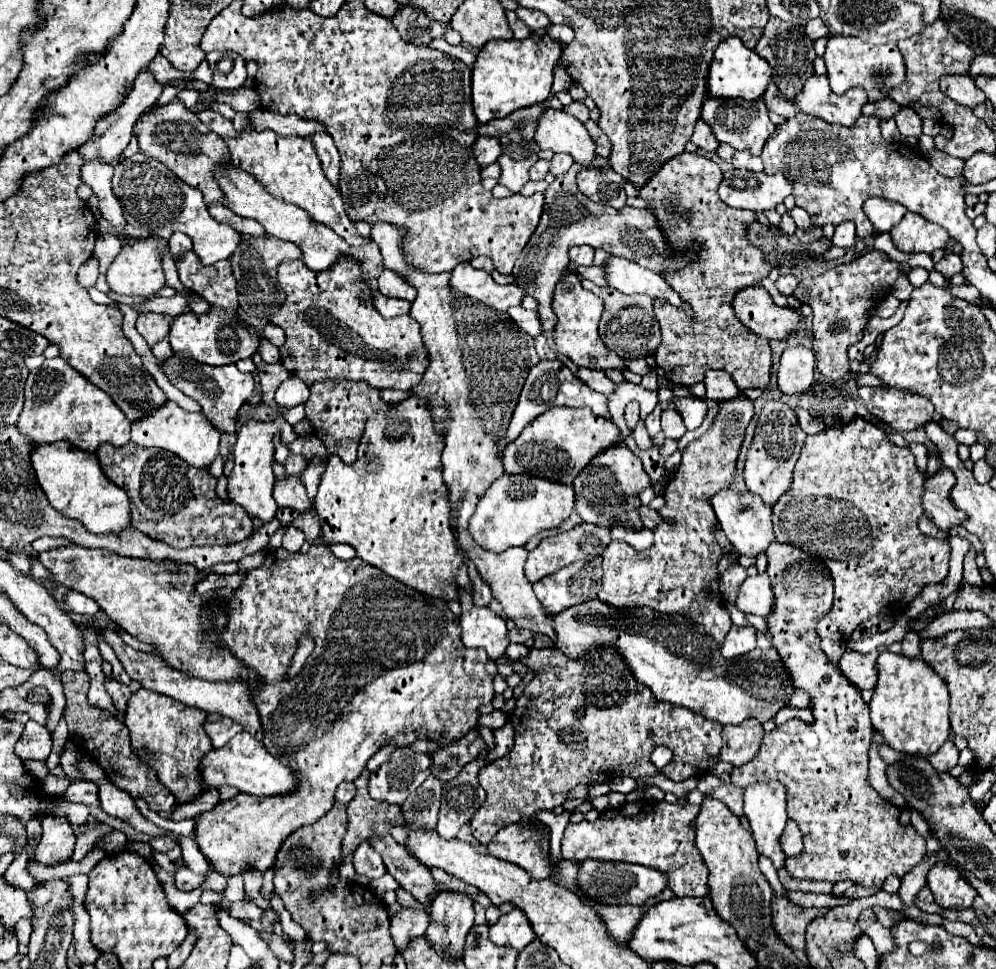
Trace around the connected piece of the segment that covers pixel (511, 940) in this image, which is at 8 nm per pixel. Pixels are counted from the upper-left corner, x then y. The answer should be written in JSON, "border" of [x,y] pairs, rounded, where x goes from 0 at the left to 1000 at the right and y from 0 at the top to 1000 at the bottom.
{"border":[[[515,937],[511,943],[505,943],[499,954],[491,958],[491,968],[499,976],[511,976],[523,982],[529,974],[533,974],[537,962],[533,960],[529,947],[525,947],[525,941],[521,937]]]}

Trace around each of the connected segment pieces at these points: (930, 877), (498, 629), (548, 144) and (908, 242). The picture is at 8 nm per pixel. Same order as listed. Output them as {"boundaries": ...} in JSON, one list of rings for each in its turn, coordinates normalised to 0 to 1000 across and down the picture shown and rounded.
{"boundaries":[[[[941,890],[931,902],[931,914],[935,916],[939,931],[951,939],[969,939],[977,935],[981,921],[967,906],[963,896]]],[[[461,609],[465,665],[471,669],[487,669],[493,681],[501,681],[511,667],[507,640],[491,625],[477,625],[469,609]]],[[[549,111],[539,124],[535,144],[543,151],[543,155],[573,159],[577,167],[591,169],[597,161],[597,147],[587,134],[587,130],[569,120],[565,114]]],[[[911,219],[907,227],[895,237],[897,252],[907,260],[931,260],[949,256],[953,241],[949,235],[925,225],[923,221]]]]}

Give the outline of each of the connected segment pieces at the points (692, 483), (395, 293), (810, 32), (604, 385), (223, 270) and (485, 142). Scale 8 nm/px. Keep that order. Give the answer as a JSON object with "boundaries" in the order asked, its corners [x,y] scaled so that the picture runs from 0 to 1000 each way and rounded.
{"boundaries":[[[[746,409],[724,415],[718,438],[686,464],[686,475],[670,497],[670,520],[662,526],[668,537],[656,547],[656,563],[640,570],[630,559],[615,557],[605,570],[605,609],[601,611],[605,621],[617,627],[650,625],[670,634],[682,632],[696,642],[706,644],[710,654],[726,663],[734,648],[734,638],[722,611],[722,592],[718,582],[726,570],[714,551],[720,535],[714,526],[712,514],[722,506],[732,504],[746,448],[756,427],[756,415]]],[[[385,279],[383,285],[379,287],[381,291],[381,301],[385,305],[393,305],[393,308],[407,308],[411,312],[417,310],[417,297],[413,297],[409,293],[409,289],[405,289],[403,283],[397,283],[395,279]]],[[[818,19],[818,21],[810,23],[808,35],[810,35],[814,41],[820,41],[820,39],[824,39],[824,37],[832,37],[832,31],[830,31],[830,27],[826,25],[824,19]]],[[[579,380],[579,390],[581,392],[585,392],[589,398],[593,398],[595,402],[599,402],[599,405],[603,405],[603,407],[613,407],[615,405],[615,400],[617,400],[617,396],[605,386],[605,384],[601,384],[601,382],[593,382],[593,380]]],[[[190,258],[186,264],[180,266],[178,279],[180,279],[180,289],[184,291],[184,294],[205,307],[212,316],[212,322],[202,324],[202,326],[194,324],[194,322],[186,322],[174,330],[172,343],[170,343],[170,353],[172,353],[174,363],[184,365],[184,367],[192,367],[194,372],[210,376],[210,378],[234,376],[242,369],[254,367],[260,357],[260,351],[258,351],[258,347],[250,345],[244,336],[240,336],[236,332],[238,316],[240,316],[240,302],[231,269],[223,268],[213,275],[205,275],[194,262],[194,258]]],[[[479,140],[477,149],[475,149],[475,159],[477,159],[477,163],[479,163],[483,173],[487,173],[489,169],[495,169],[501,163],[501,159],[503,159],[501,142]]]]}

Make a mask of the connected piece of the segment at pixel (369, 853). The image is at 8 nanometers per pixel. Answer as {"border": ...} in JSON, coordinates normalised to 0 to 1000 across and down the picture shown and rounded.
{"border":[[[364,867],[364,869],[358,873],[358,877],[356,877],[356,881],[354,881],[354,894],[356,894],[356,898],[358,898],[360,902],[364,902],[364,904],[368,904],[368,906],[372,906],[372,908],[383,906],[383,904],[389,900],[387,894],[385,894],[383,881],[377,879],[368,867]]]}

